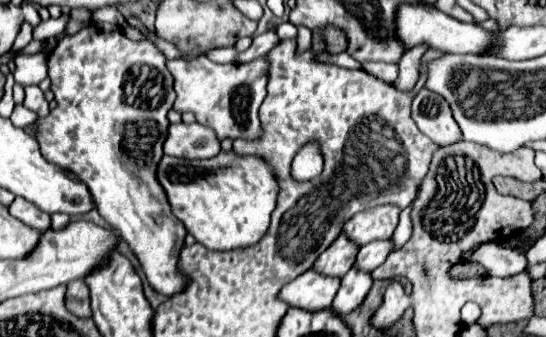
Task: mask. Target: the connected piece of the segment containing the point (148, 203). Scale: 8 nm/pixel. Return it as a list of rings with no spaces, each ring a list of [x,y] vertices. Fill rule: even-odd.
[[[89,22],[77,34],[63,38],[51,52],[49,80],[57,106],[45,118],[35,120],[35,140],[39,142],[45,160],[75,172],[75,176],[91,188],[97,212],[131,246],[133,254],[143,266],[149,286],[155,292],[171,298],[187,288],[189,278],[179,270],[179,252],[185,246],[187,230],[171,212],[165,190],[155,176],[157,164],[164,154],[163,143],[169,127],[167,112],[175,102],[173,76],[165,62],[165,56],[151,42],[129,40],[117,24]]]

